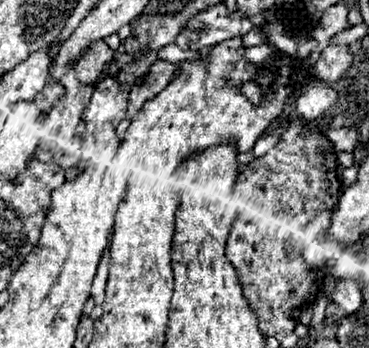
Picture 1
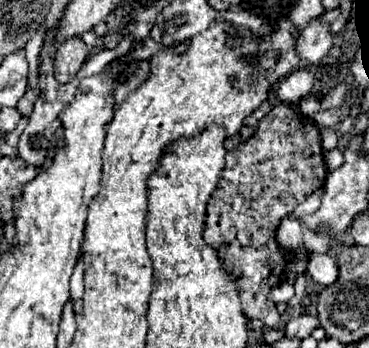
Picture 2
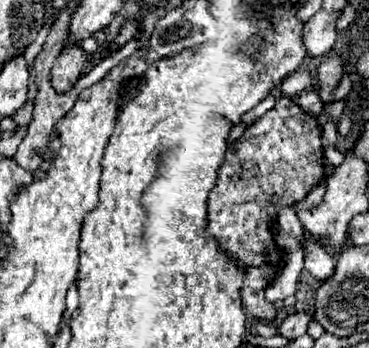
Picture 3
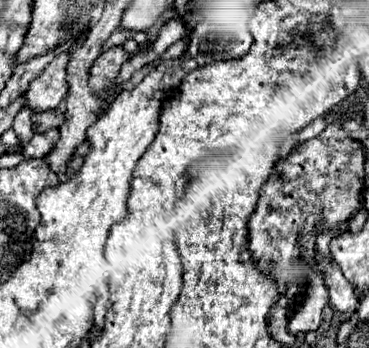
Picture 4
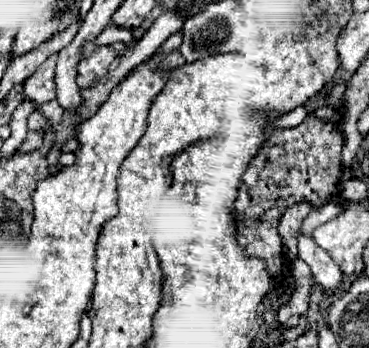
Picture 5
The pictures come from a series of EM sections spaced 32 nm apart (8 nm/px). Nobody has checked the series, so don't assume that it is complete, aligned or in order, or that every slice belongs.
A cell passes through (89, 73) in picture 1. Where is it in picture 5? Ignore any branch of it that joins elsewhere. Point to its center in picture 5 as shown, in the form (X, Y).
(94, 68)

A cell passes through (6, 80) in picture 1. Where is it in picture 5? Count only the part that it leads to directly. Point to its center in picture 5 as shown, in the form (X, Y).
(40, 86)

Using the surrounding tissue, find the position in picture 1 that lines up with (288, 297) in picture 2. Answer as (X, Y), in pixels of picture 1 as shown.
(307, 320)

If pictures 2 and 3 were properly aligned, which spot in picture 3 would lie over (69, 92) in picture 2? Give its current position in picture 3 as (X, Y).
(68, 101)

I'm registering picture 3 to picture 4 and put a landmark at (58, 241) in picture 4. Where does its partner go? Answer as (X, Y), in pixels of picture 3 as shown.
(33, 237)

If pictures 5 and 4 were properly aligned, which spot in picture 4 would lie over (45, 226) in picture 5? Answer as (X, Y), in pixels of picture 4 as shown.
(51, 231)

